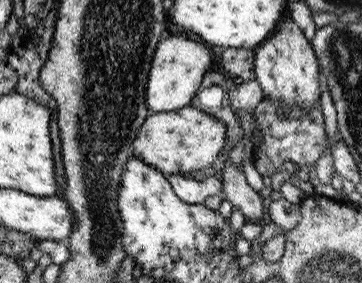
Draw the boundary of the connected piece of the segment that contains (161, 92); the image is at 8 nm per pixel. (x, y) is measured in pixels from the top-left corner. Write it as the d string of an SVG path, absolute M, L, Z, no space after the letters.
M186 33L164 36L155 48L148 83L146 87L145 104L150 113L168 112L189 106L201 79L210 71L213 55L207 43Z

